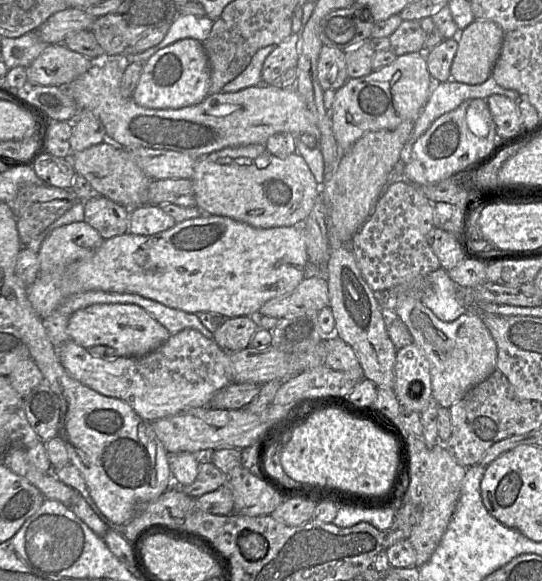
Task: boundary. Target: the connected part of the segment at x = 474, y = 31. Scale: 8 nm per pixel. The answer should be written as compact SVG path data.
M475 19L461 32L449 80L468 85L484 83L491 76L505 34L498 24Z

